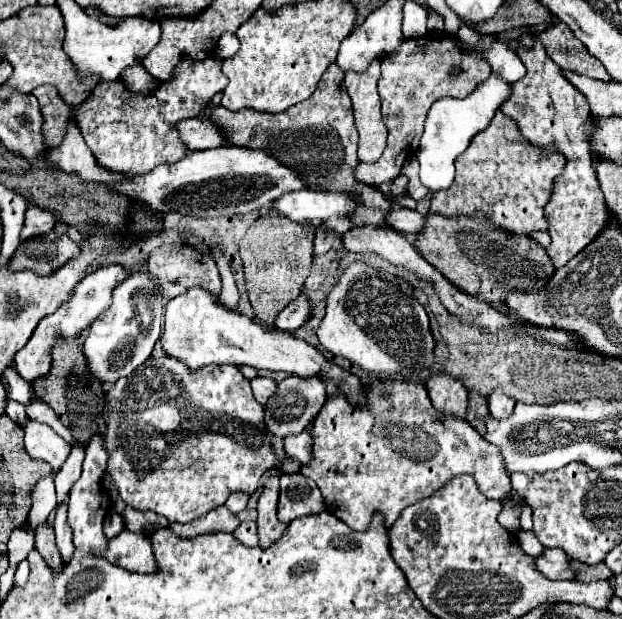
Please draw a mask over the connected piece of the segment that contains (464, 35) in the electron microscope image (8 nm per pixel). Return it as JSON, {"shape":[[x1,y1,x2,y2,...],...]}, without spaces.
{"shape":[[462,25,457,32,457,38,466,44,477,44,485,35,480,34,467,25]]}

